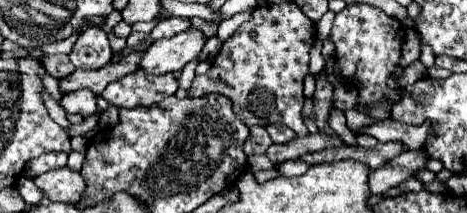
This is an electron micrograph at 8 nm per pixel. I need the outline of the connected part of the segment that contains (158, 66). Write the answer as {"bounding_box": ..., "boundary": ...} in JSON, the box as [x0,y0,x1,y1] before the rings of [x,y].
{"bounding_box":[140,28,206,74],"boundary":[[[188,28],[172,38],[156,40],[146,50],[140,68],[150,74],[166,74],[182,70],[188,62],[196,60],[206,44],[206,34],[198,28]]]}

